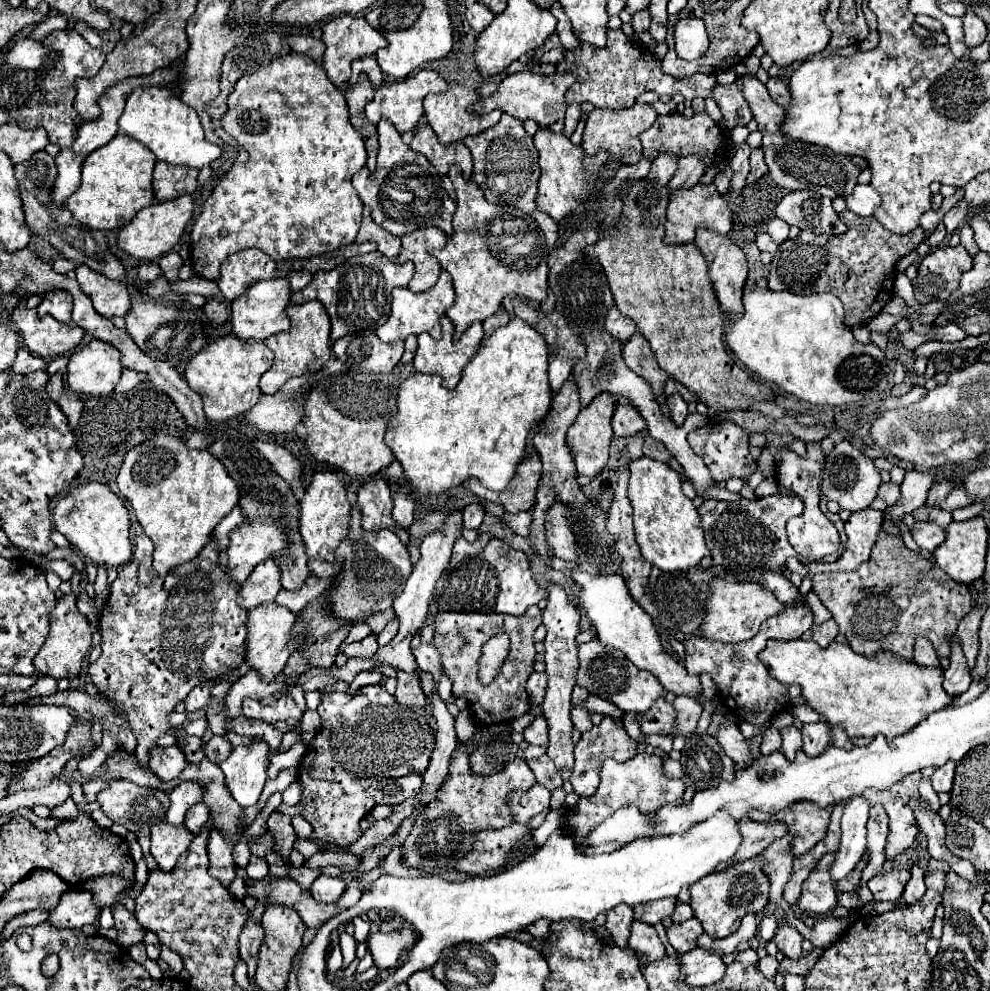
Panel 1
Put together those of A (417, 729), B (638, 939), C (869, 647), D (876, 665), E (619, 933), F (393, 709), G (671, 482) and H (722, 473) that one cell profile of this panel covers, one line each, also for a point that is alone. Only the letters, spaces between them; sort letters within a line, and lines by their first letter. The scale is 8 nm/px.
A F
B
C
D
E
G
H

